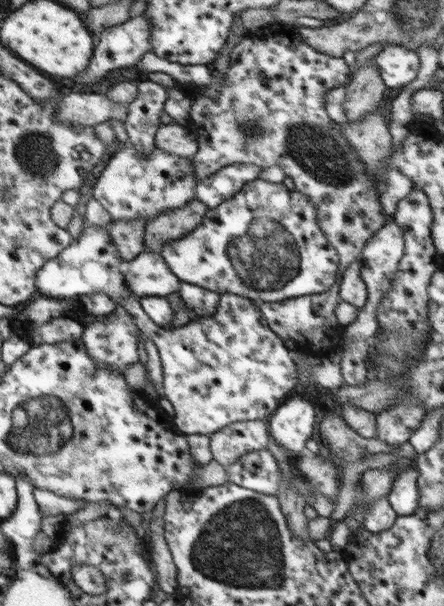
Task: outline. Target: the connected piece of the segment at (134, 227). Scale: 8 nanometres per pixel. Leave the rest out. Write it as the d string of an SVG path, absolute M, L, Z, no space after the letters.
M150 218L139 220L114 220L110 223L110 235L122 261L130 262L145 251L144 229Z

